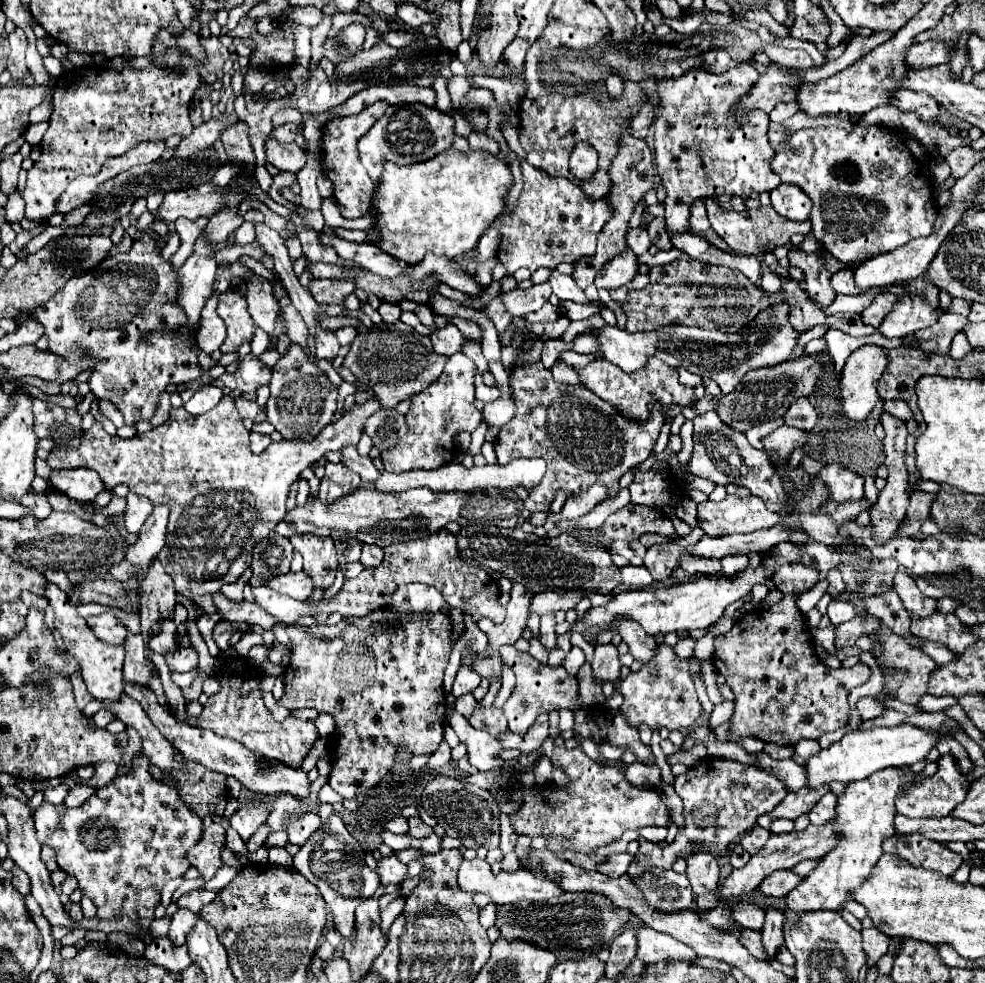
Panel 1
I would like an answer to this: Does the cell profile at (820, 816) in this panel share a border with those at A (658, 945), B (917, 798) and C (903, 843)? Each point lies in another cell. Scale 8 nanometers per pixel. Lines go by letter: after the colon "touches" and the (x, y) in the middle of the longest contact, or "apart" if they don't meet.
A: apart
B: apart
C: apart

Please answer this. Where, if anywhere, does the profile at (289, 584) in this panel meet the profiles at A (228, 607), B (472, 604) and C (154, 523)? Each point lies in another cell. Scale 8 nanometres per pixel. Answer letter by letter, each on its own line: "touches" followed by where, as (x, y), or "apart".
A: apart
B: touches (284, 593)
C: apart

